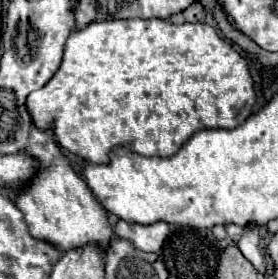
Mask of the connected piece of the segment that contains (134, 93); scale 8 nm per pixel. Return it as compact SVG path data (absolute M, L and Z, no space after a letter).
M159 18L103 20L73 30L55 76L25 102L39 130L51 130L61 148L93 164L109 162L107 154L113 146L125 146L141 156L173 156L195 132L239 126L251 114L253 104L255 90L247 62L219 38L215 28L205 22L177 26Z

